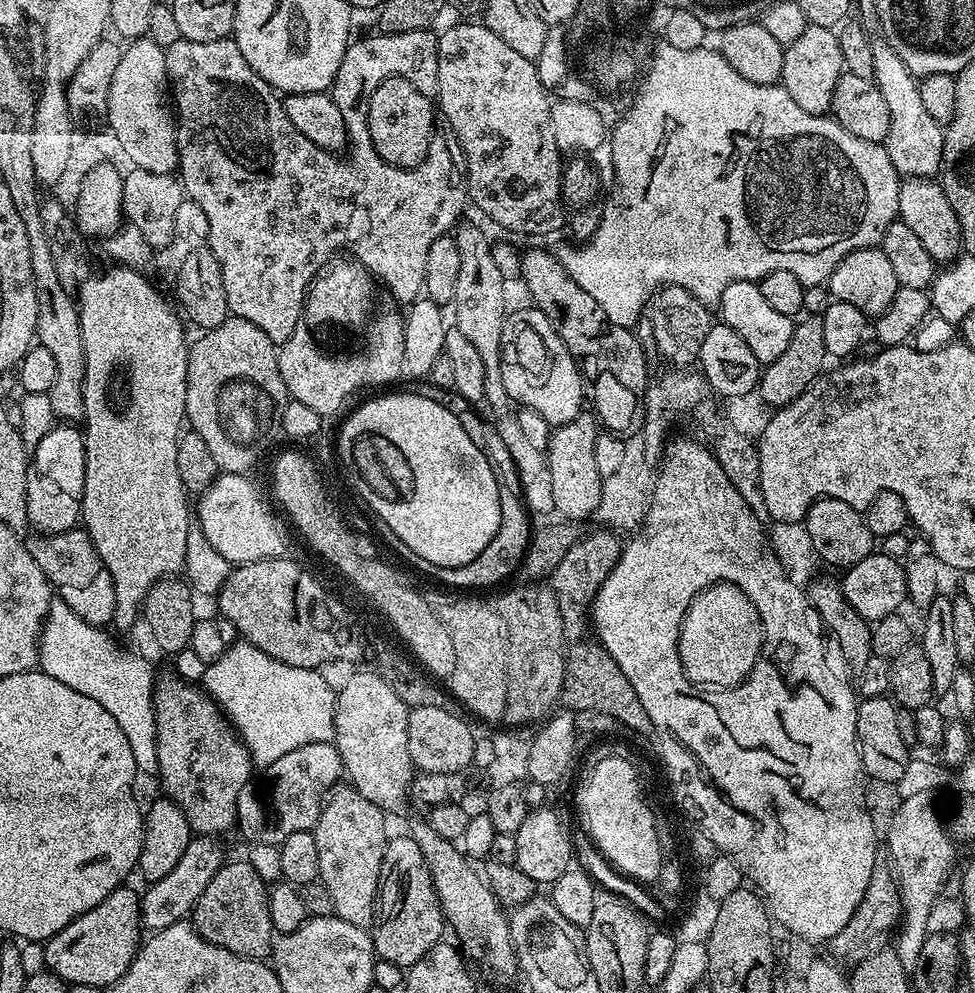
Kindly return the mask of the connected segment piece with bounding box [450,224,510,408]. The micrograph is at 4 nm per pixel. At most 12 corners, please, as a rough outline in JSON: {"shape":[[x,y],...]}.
{"shape":[[476,226],[455,231],[453,325],[486,371],[485,401],[509,405],[501,376],[506,278]]}

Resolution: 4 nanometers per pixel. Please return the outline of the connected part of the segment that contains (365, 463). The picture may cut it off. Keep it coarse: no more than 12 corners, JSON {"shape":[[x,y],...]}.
{"shape":[[416,390],[334,440],[381,525],[429,566],[500,525],[486,454]]}

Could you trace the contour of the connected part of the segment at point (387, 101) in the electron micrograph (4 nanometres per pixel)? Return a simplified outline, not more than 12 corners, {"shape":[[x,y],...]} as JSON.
{"shape":[[401,76],[368,100],[371,144],[416,168],[434,135],[433,101]]}

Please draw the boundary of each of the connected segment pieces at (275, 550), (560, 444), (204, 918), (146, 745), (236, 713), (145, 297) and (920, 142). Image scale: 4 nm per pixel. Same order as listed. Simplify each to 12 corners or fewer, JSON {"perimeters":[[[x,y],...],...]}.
{"perimeters":[[[247,475],[198,496],[199,527],[232,566],[280,558],[287,523]],[[584,410],[559,425],[546,455],[554,506],[572,522],[602,494],[598,421]],[[221,863],[190,913],[206,942],[264,960],[269,885]],[[53,599],[39,671],[114,714],[141,773],[156,772],[144,656]],[[240,638],[202,687],[253,765],[335,741],[336,692]],[[147,275],[78,284],[82,527],[128,628],[186,558],[188,349]],[[873,39],[874,87],[890,106],[883,142],[901,177],[935,177],[944,128],[920,80]]]}

